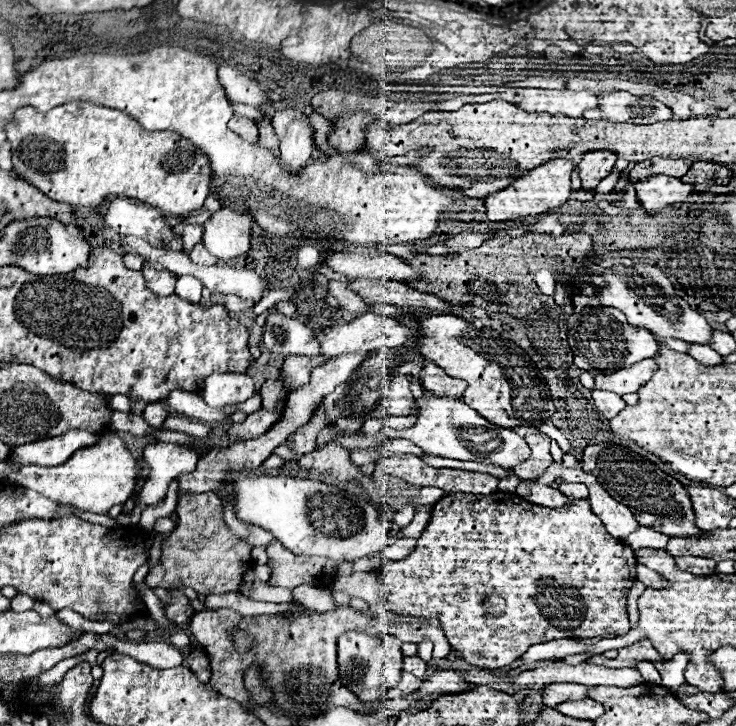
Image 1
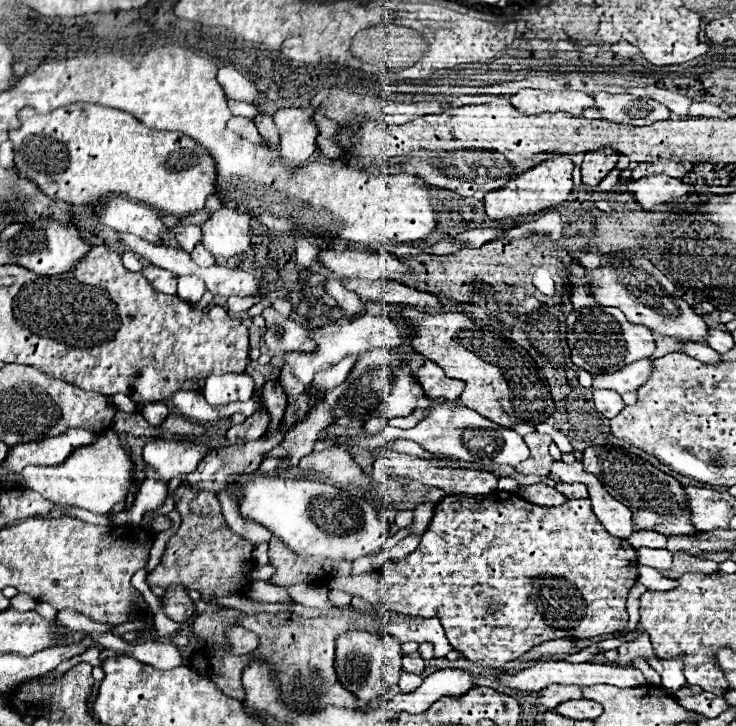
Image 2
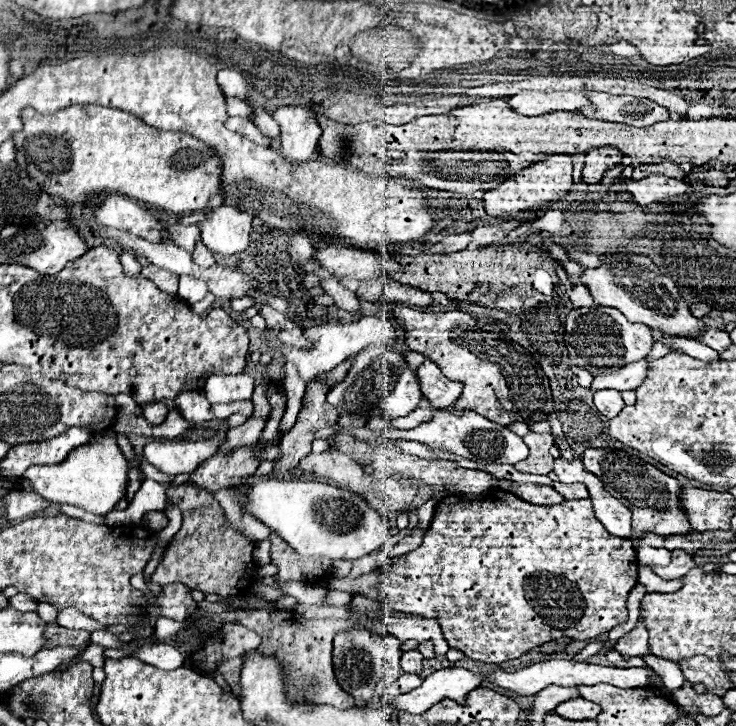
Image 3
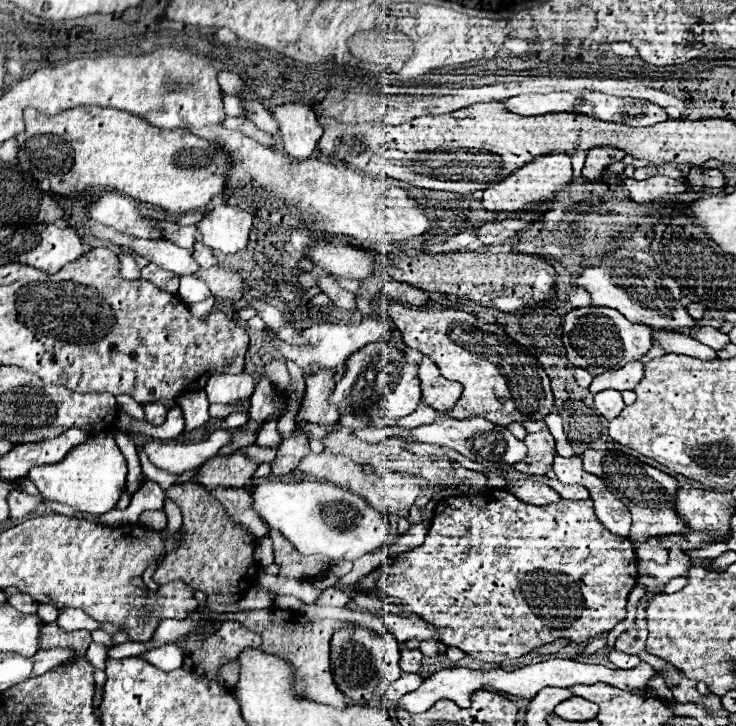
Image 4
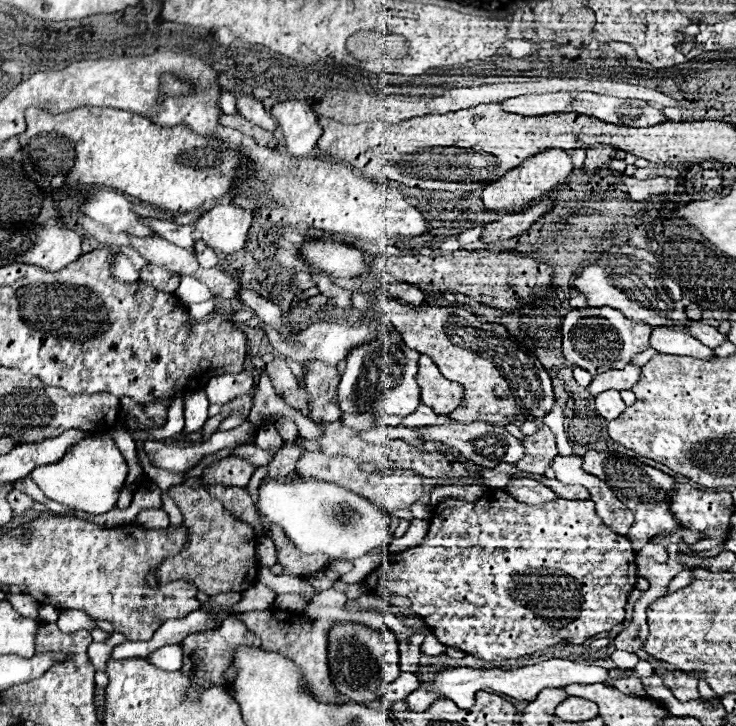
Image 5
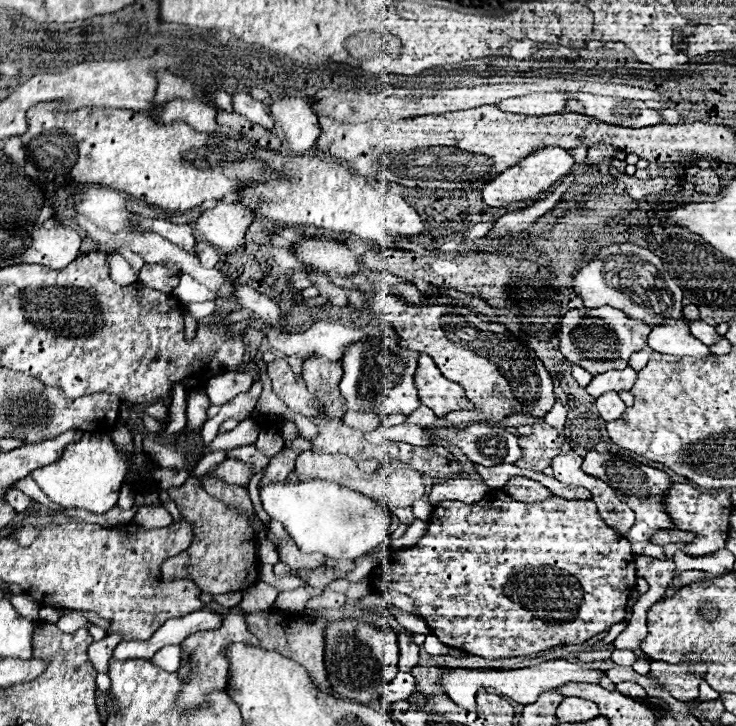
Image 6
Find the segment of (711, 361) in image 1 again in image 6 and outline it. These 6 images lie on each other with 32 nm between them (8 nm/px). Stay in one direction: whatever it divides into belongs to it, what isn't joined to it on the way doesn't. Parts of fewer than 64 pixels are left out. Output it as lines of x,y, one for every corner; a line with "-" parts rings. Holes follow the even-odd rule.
668,320
652,328
648,336
648,346
662,354
672,356
708,356
710,350
700,340
690,336
690,328
684,320

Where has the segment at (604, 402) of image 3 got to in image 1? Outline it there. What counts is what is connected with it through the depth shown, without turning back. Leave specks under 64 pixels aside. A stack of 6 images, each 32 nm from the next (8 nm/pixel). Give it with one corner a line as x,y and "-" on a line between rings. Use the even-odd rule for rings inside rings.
592,390
592,396
594,396
594,402
596,402
598,410
606,418
614,418
622,408
626,408
626,402
618,394
614,394
614,392
608,392
608,390

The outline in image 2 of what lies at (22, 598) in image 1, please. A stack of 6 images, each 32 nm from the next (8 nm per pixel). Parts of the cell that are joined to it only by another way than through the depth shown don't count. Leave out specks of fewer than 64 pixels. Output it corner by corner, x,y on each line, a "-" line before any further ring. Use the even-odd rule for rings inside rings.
18,594
18,596
10,598
10,606
12,606
14,610
20,610
20,612
28,612
28,610
34,610
32,602
34,602
34,600
28,600
24,594

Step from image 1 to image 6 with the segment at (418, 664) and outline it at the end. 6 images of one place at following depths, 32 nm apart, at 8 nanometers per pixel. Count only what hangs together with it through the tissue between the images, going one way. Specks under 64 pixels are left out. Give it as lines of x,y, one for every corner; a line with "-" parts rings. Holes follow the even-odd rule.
408,630
398,632
399,662
398,668
402,672
410,672
418,664
418,646
414,644
414,634

